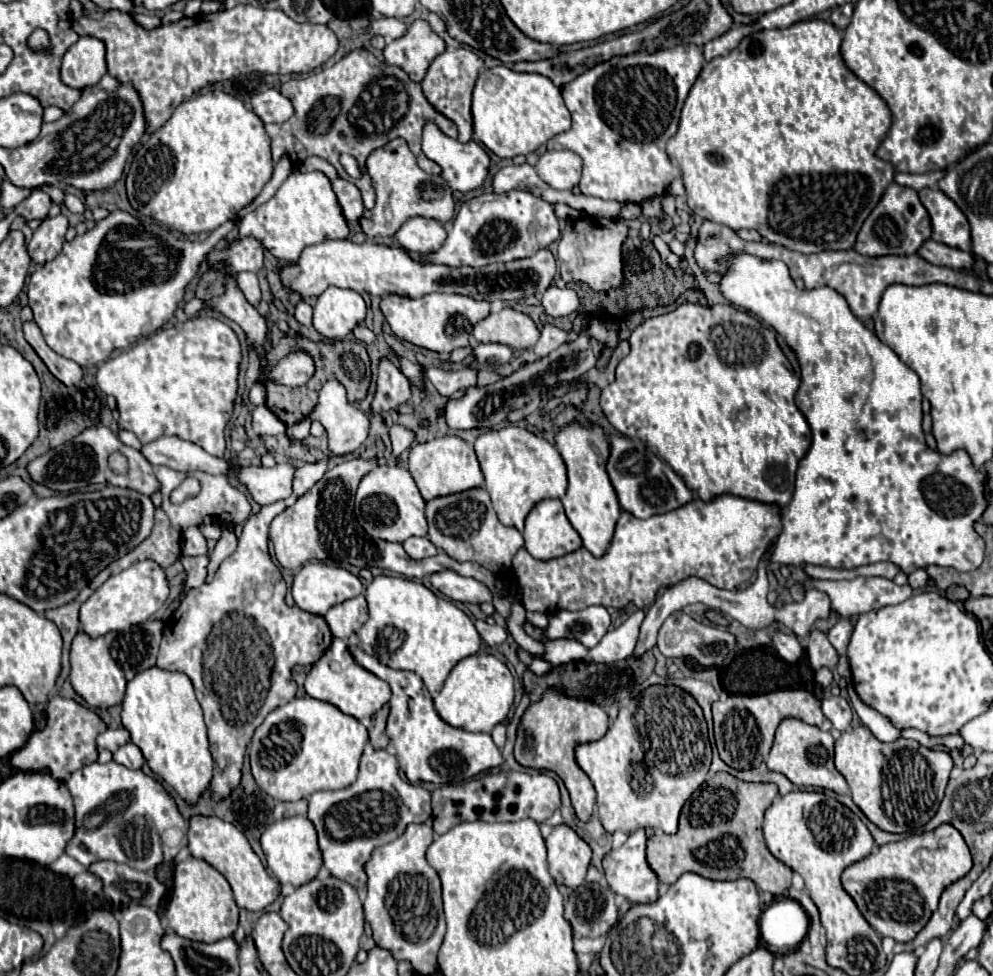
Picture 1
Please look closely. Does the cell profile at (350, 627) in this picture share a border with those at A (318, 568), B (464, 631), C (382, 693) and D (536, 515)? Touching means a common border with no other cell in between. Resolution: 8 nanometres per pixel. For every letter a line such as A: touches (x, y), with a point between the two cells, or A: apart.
A: touches (341, 602)
B: touches (368, 613)
C: touches (340, 638)
D: apart

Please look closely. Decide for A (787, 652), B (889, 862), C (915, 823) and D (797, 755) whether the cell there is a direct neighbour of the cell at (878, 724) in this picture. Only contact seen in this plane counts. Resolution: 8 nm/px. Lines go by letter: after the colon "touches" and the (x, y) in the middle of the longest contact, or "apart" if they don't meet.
A: apart
B: apart
C: touches (878, 738)
D: apart

